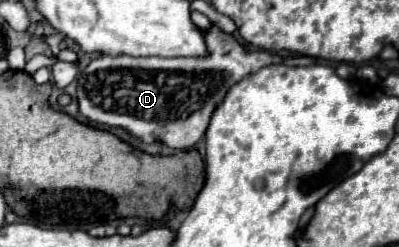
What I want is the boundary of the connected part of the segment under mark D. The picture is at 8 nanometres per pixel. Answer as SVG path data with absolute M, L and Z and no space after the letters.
M216 23L210 29L202 31L208 55L204 57L130 57L130 55L100 55L88 63L84 71L80 71L76 81L76 101L78 111L92 123L122 127L132 137L144 143L164 143L172 149L188 149L194 147L206 133L210 125L210 117L218 105L222 105L226 93L232 85L242 81L244 77L256 73L258 69L272 63L286 65L312 65L310 57L288 57L280 59L268 51L248 51L232 33L222 31Z

